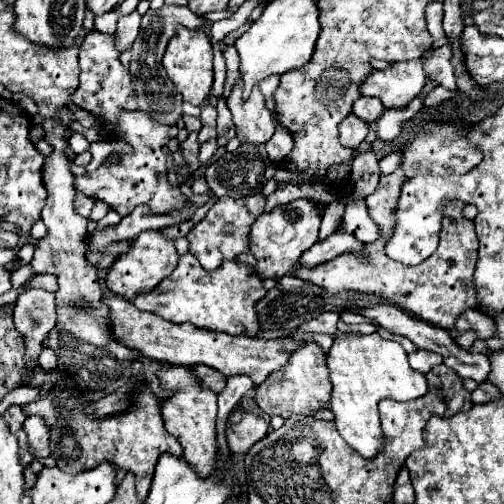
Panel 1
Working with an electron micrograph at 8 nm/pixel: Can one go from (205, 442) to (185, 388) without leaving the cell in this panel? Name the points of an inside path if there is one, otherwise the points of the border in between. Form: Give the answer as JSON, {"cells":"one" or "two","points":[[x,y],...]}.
{"cells":"one","points":[[204,430],[194,409]]}

